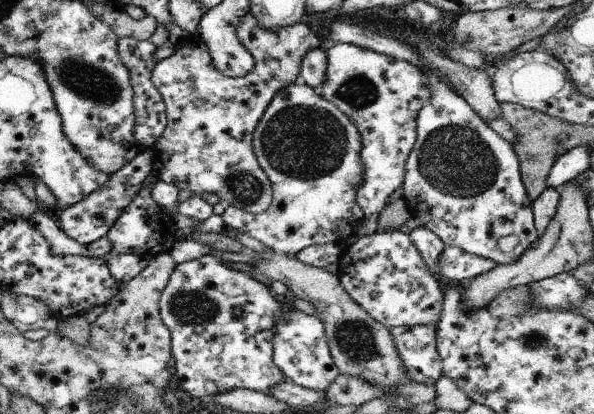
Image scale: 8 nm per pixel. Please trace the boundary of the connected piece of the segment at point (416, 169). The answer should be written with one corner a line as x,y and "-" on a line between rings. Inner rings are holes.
350,18
326,21
314,29
325,50
339,43
351,43
407,61
426,76
430,89
429,104
423,106
417,113
416,141
406,160
404,183
401,186
409,210
418,217
423,227
434,232
445,246
459,247
465,252
490,258
497,265
514,263
526,250
536,245
540,236
534,225
533,202
528,197
523,184
520,164
512,144
501,138
453,87
430,71
430,68
422,61
415,45
393,35
384,34
370,24
-
507,236
515,236
517,245
513,250
503,252
498,248
497,242
499,238
507,238

